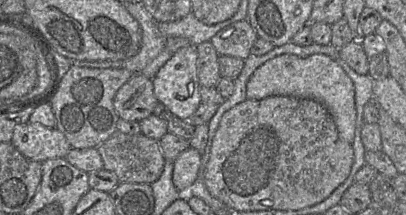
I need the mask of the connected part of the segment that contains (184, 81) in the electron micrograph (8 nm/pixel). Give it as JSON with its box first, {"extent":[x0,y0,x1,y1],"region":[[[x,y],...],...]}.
{"extent":[152,45,201,119],"region":[[[196,45],[177,50],[152,78],[154,95],[170,112],[188,119],[201,103]]]}

